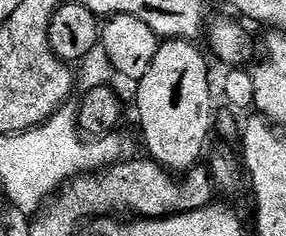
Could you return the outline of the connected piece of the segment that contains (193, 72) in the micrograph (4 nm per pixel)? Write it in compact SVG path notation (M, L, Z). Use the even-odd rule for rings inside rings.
M169 39L161 42L150 69L135 84L136 115L140 118L140 131L144 134L147 154L156 163L161 163L168 171L183 173L192 170L201 162L200 154L208 143L208 134L214 131L212 113L212 83L208 80L208 63L195 42L187 39Z

